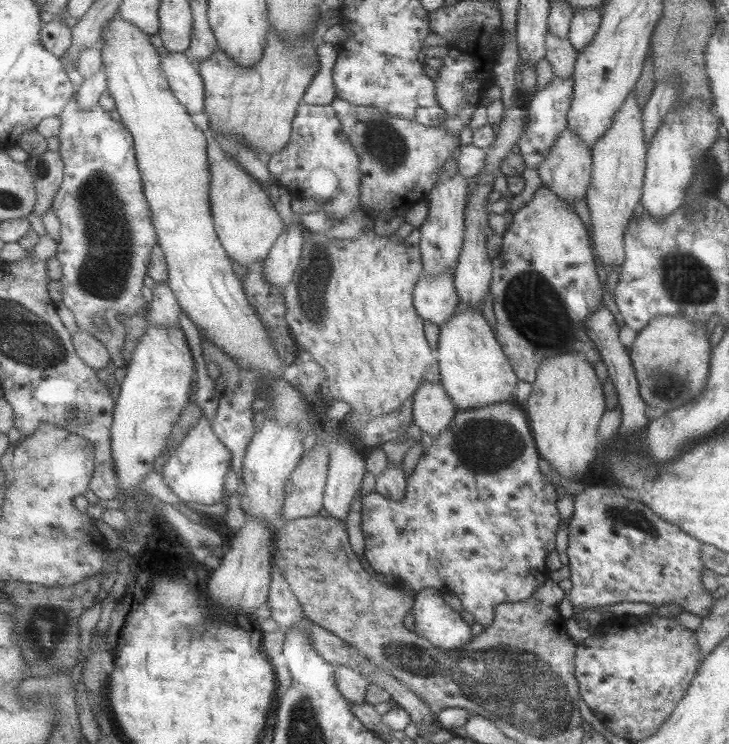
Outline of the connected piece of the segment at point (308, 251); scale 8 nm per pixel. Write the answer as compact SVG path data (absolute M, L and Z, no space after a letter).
M371 225L370 231L357 239L337 239L329 238L319 232L311 232L310 240L305 244L303 257L299 264L296 276L293 278L292 284L289 284L287 293L288 316L287 319L291 323L291 330L295 338L299 342L303 350L309 351L314 360L320 364L327 373L328 380L325 388L333 401L345 401L351 405L352 410L347 414L344 427L352 435L356 435L364 450L372 451L374 449L382 449L384 444L388 442L403 443L406 441L406 427L411 422L415 422L415 403L416 395L420 391L420 385L424 383L440 383L440 372L438 372L438 362L432 356L432 349L428 346L428 341L425 335L425 322L420 316L415 303L415 290L420 284L421 276L423 276L423 259L422 249L420 248L420 241L422 239L422 232L416 229L416 232L406 237L406 240L396 239L395 233L389 236L380 236L374 231Z

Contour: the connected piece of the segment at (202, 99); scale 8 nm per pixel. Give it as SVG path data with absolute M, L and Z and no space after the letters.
M169 53L164 56L163 69L171 80L172 90L187 105L190 114L200 114L207 110L204 75L187 53Z

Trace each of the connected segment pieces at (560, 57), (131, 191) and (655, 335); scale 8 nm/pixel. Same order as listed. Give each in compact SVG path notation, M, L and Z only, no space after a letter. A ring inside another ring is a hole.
M547 32L547 53L545 58L550 61L552 70L558 78L573 77L577 59L577 50L567 39L558 38Z
M77 96L60 116L63 118L61 141L62 156L66 164L66 177L53 206L62 222L62 238L58 244L57 255L62 261L65 275L64 302L76 316L81 330L93 332L114 357L120 357L128 342L128 326L122 322L124 314L140 315L149 307L144 296L146 278L152 264L154 248L159 243L151 201L145 191L144 172L142 172L135 136L125 123L112 118L112 114L102 105L96 108L83 108ZM96 315L105 316L111 324L111 330L100 328L95 322Z
M681 316L653 318L628 347L640 386L640 397L648 410L665 413L686 405L705 390L710 374L710 343L706 324L692 324Z

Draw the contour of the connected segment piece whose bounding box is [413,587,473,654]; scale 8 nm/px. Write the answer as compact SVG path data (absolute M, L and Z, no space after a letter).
M423 588L417 594L413 614L416 617L416 632L434 646L438 646L444 654L462 648L472 640L471 625L462 620L466 628L458 628L460 614L444 602L440 589Z

